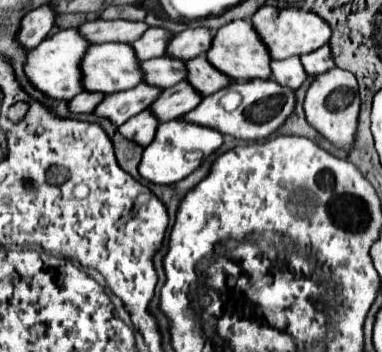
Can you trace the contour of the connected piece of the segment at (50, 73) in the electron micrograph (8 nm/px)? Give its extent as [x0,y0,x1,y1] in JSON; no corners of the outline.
[25,28,91,100]

